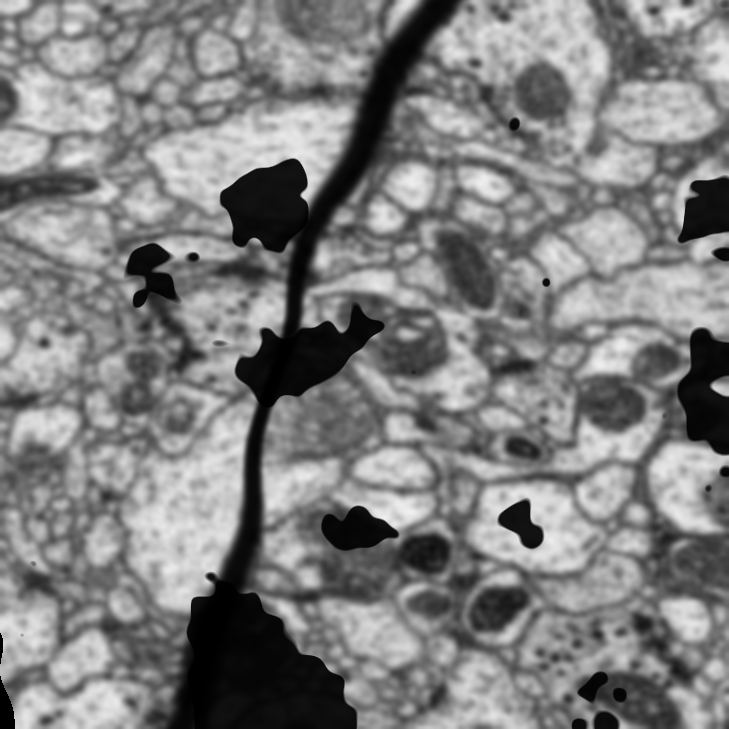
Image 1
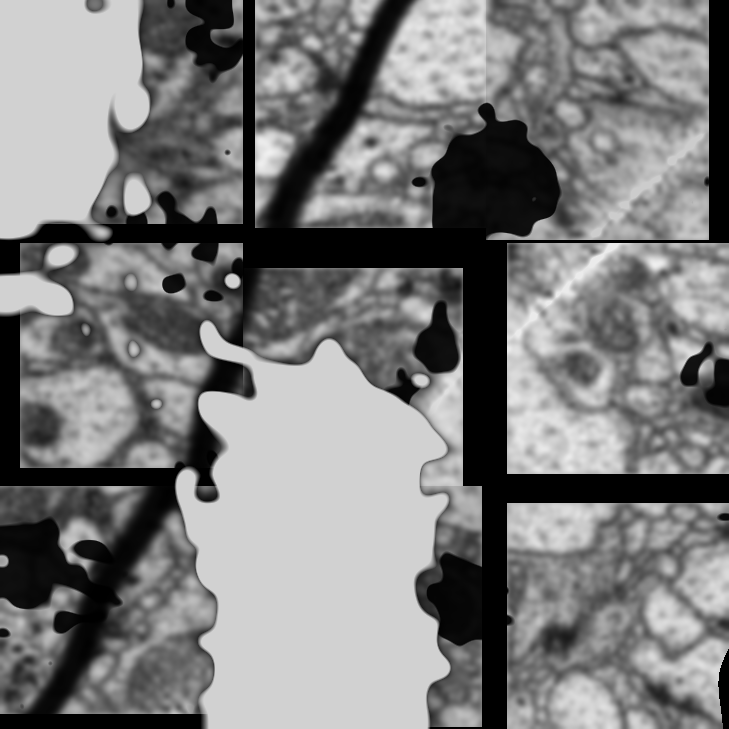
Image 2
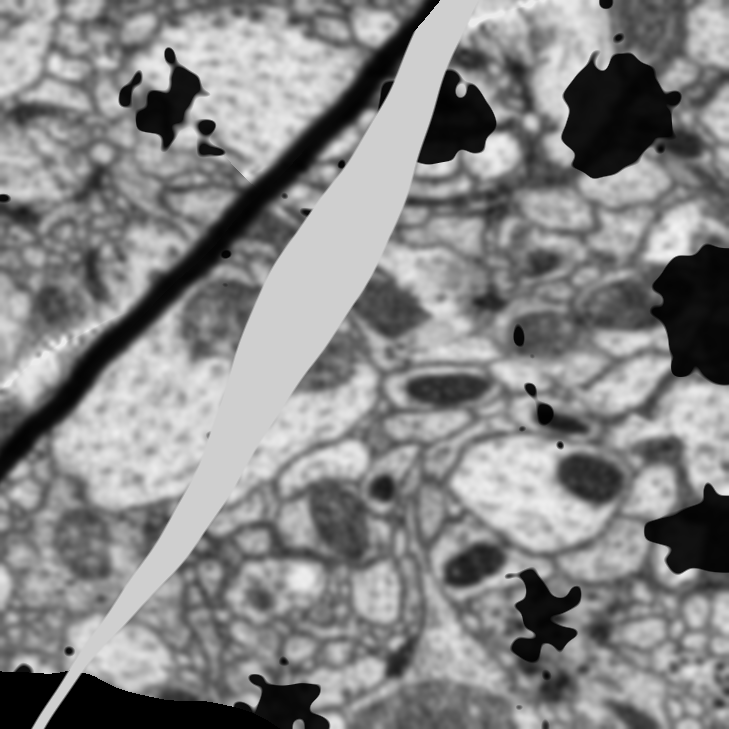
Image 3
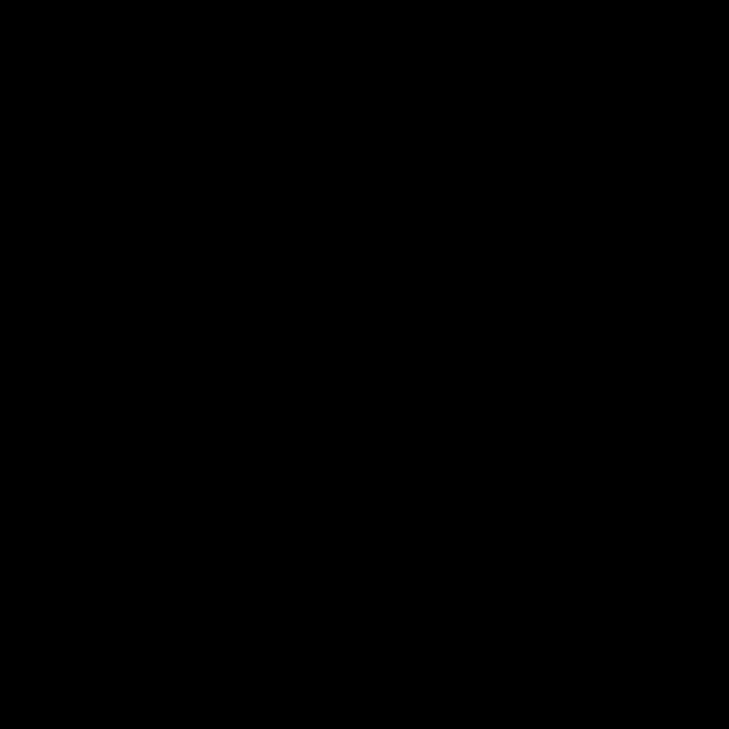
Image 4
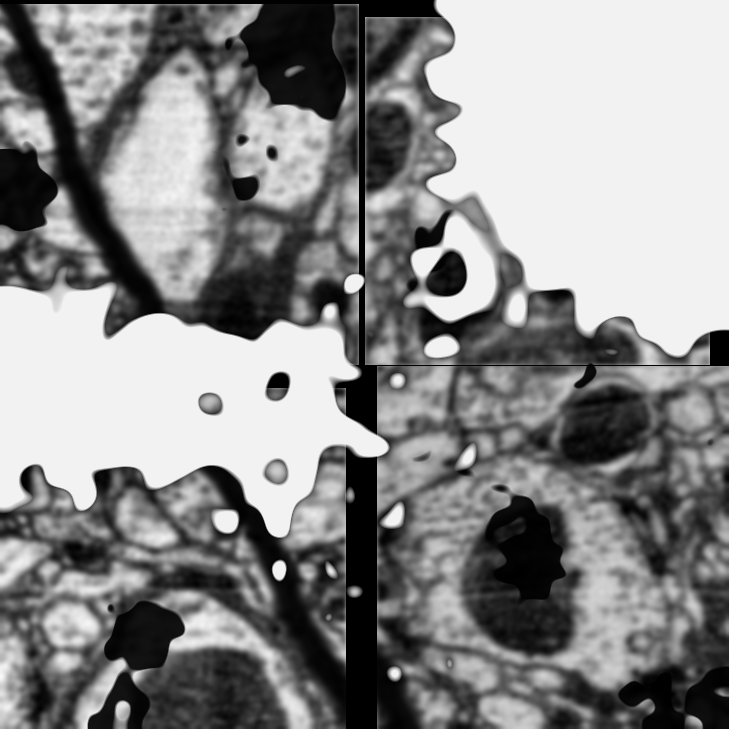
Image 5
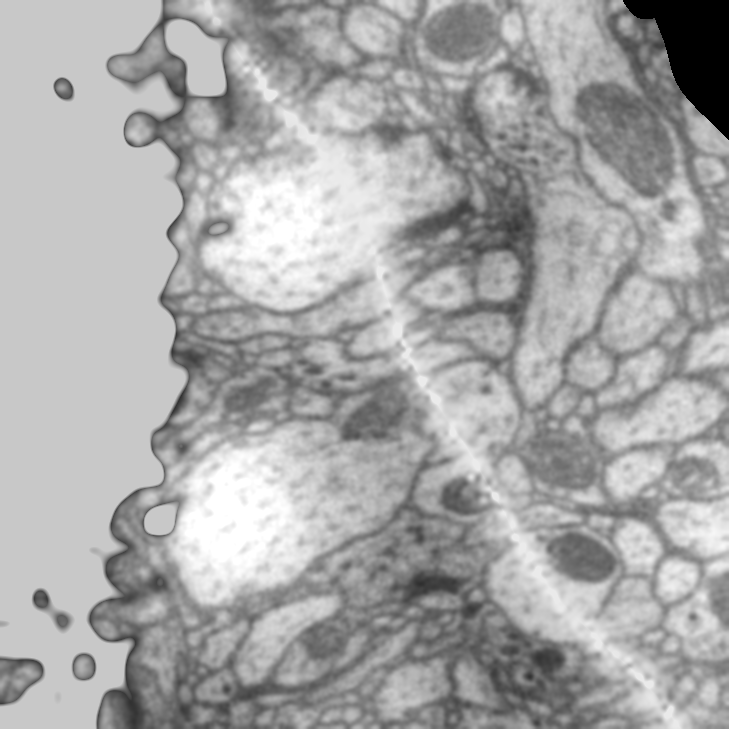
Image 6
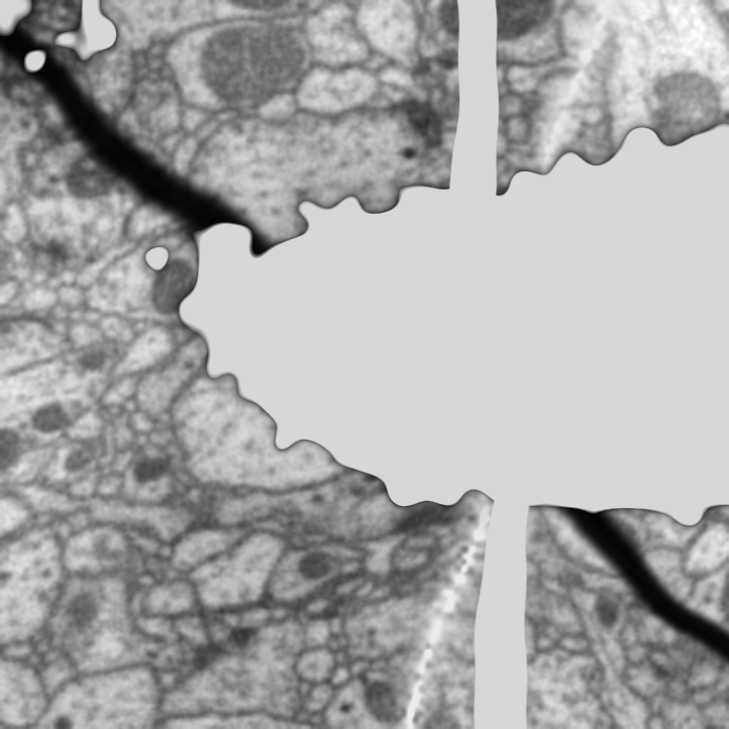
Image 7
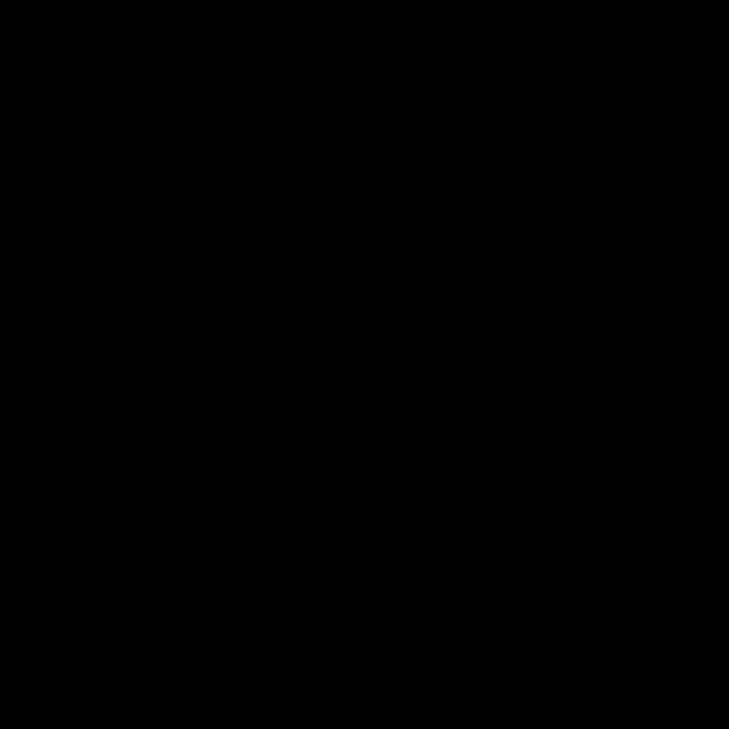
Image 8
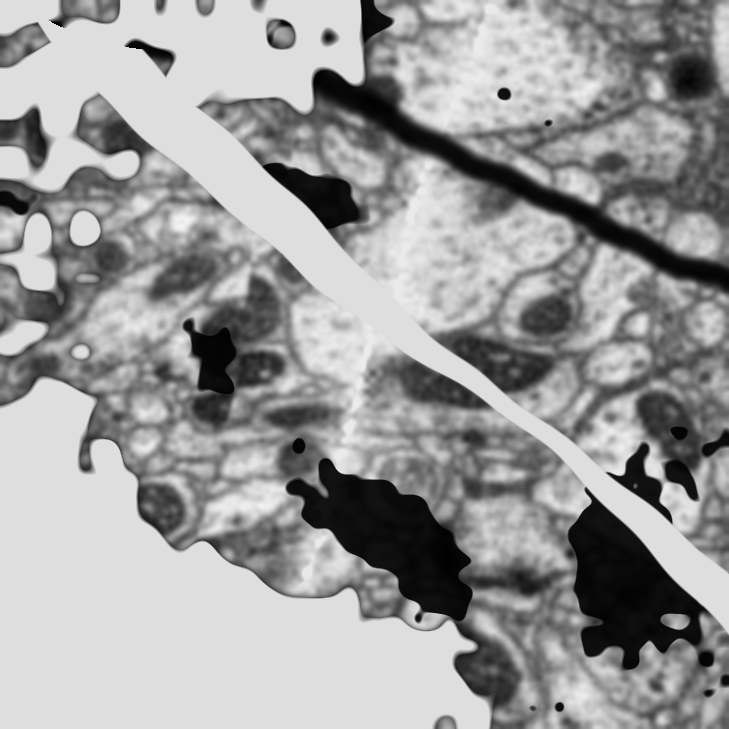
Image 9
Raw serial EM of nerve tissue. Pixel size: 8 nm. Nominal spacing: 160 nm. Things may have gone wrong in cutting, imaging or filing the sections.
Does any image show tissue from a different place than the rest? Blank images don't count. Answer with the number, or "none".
5

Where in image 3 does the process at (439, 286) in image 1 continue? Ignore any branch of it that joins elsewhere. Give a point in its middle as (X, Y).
(463, 229)

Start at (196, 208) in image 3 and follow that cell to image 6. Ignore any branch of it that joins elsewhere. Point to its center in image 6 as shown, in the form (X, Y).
(358, 307)

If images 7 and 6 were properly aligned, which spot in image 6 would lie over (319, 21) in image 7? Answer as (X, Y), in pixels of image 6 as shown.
(319, 28)

